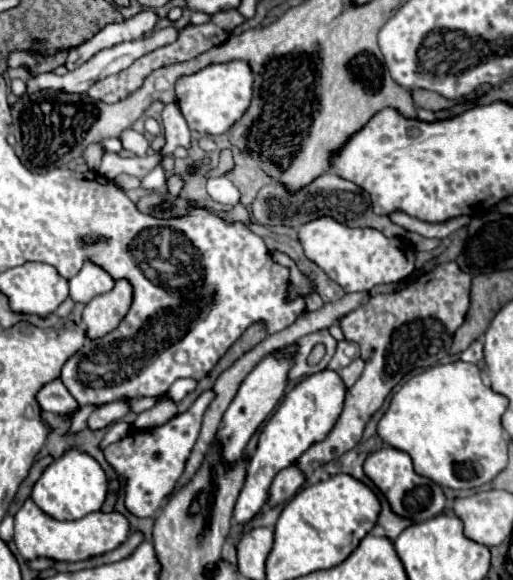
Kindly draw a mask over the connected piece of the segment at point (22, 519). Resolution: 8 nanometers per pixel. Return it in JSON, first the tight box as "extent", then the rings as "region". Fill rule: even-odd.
{"extent":[17,499,129,561],"region":[[[27,499],[17,511],[17,549],[23,559],[49,557],[53,561],[83,561],[117,549],[129,537],[129,521],[123,513],[95,511],[77,521],[57,521],[45,515],[33,499]]]}

